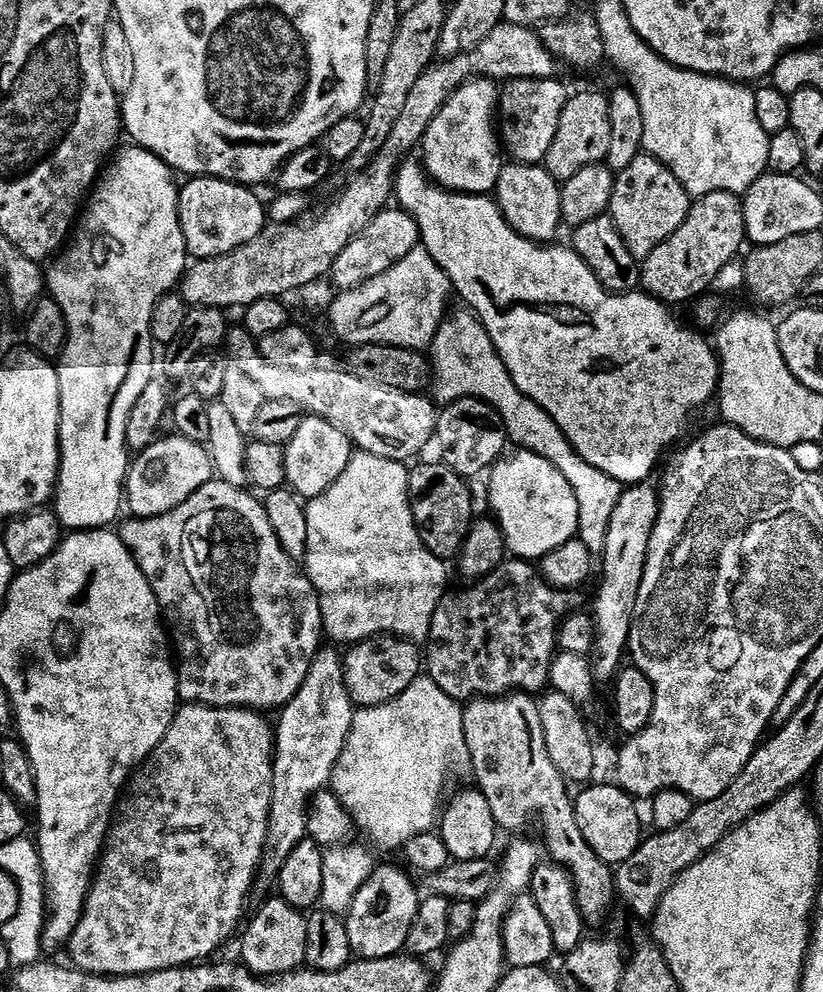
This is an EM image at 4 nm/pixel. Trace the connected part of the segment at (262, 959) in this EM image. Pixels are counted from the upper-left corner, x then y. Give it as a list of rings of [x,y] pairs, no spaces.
[[[273,896],[273,900],[266,901],[253,914],[248,925],[243,925],[244,937],[240,940],[239,959],[256,976],[277,976],[305,967],[308,917],[301,909],[290,906],[283,896]]]

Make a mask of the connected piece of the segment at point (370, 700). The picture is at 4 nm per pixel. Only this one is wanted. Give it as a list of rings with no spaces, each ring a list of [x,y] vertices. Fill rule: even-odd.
[[[370,636],[351,645],[343,657],[345,688],[357,709],[382,706],[382,702],[398,698],[406,686],[422,676],[421,649],[401,636]]]

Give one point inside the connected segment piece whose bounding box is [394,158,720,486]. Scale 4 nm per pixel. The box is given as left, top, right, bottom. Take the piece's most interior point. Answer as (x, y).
(620, 376)

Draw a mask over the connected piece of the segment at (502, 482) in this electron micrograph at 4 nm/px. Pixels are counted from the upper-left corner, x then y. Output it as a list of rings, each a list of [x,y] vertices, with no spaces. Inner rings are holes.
[[[527,450],[517,453],[516,460],[501,459],[487,477],[491,515],[500,525],[507,551],[513,557],[539,562],[550,550],[577,539],[578,498],[574,498],[570,482],[562,478],[562,470],[555,468],[546,457]]]

